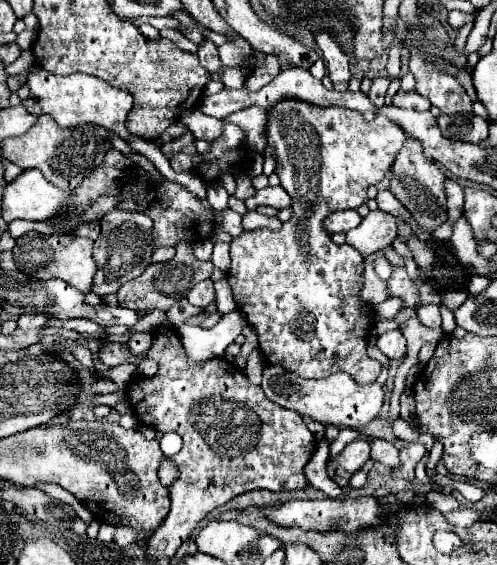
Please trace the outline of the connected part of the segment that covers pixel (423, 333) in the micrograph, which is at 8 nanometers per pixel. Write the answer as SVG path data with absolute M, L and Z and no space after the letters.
M417 316L410 317L404 325L400 325L400 331L406 335L406 341L408 341L408 355L406 359L402 361L402 365L398 367L396 371L396 379L394 379L394 391L392 391L392 405L390 405L390 417L388 421L392 421L394 417L398 417L400 413L400 395L404 391L404 381L406 381L406 375L410 371L412 365L418 363L418 349L426 343L426 341L440 341L444 337L444 331L438 327L438 329L428 329L424 327Z

